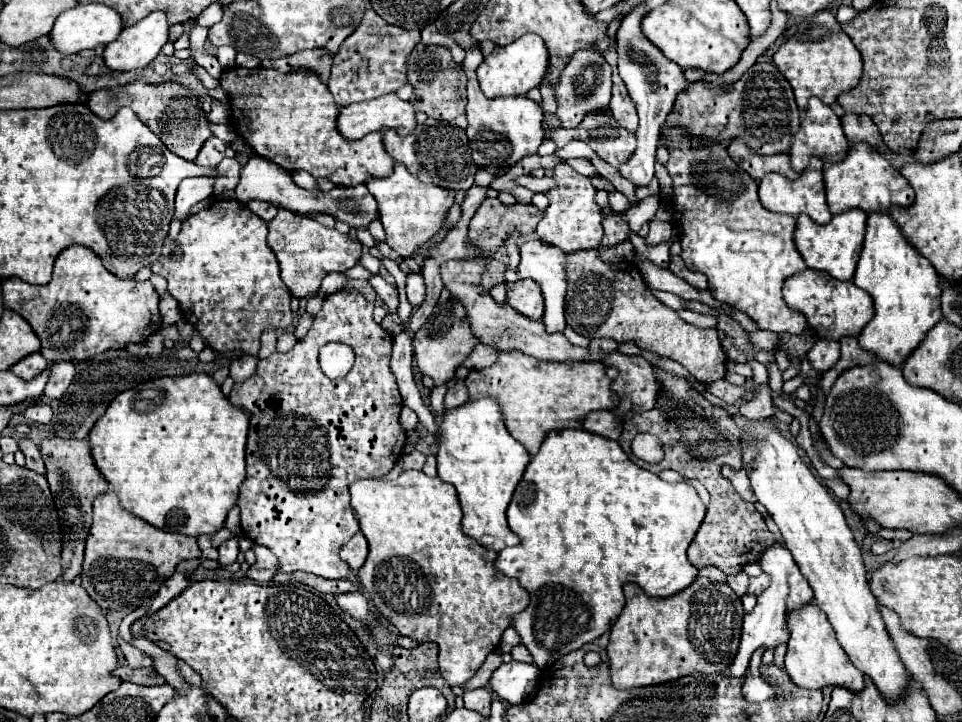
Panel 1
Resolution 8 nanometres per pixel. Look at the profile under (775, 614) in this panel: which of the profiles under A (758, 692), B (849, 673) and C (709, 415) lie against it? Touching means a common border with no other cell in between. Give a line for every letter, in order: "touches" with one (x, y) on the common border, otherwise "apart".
A: touches (750, 660)
B: touches (790, 614)
C: touches (765, 551)

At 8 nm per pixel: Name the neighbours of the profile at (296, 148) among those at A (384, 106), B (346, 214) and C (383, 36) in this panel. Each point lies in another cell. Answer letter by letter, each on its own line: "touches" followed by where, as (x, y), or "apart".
A: touches (351, 139)
B: touches (274, 163)
C: touches (332, 96)

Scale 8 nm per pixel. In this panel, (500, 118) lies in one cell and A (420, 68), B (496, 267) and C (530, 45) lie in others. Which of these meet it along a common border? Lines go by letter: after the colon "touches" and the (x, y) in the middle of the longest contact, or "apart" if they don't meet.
A: touches (466, 89)
B: apart
C: touches (482, 90)

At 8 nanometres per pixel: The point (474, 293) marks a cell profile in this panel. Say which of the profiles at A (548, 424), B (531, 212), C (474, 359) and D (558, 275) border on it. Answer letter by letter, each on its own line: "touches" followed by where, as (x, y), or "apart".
A: touches (543, 359)
B: touches (481, 258)
C: touches (490, 345)
D: touches (547, 331)

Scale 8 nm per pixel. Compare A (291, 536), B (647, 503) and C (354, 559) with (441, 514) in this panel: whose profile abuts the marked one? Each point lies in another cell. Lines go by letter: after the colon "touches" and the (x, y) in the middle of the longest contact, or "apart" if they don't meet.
A: touches (349, 497)
B: touches (518, 583)
C: touches (367, 549)

